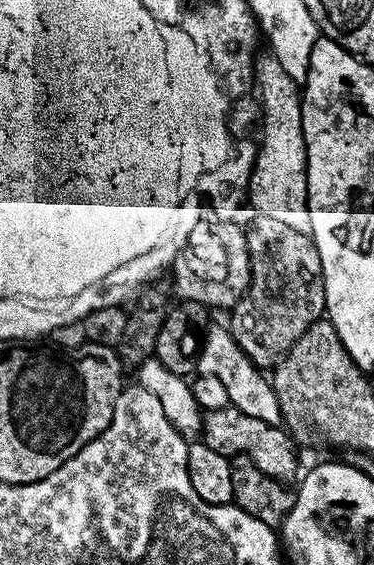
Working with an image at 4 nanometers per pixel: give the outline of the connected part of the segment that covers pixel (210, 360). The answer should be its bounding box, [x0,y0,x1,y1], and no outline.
[197,325,283,426]

